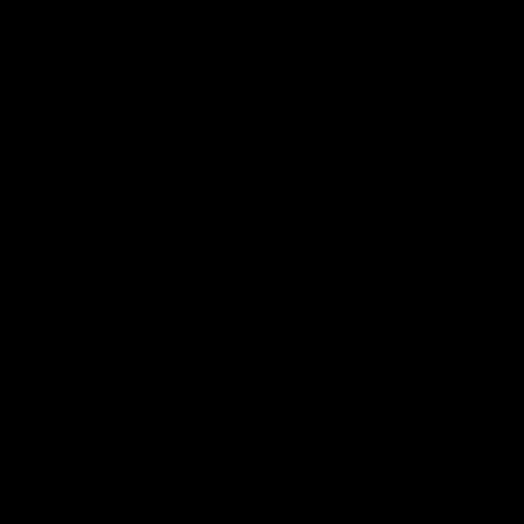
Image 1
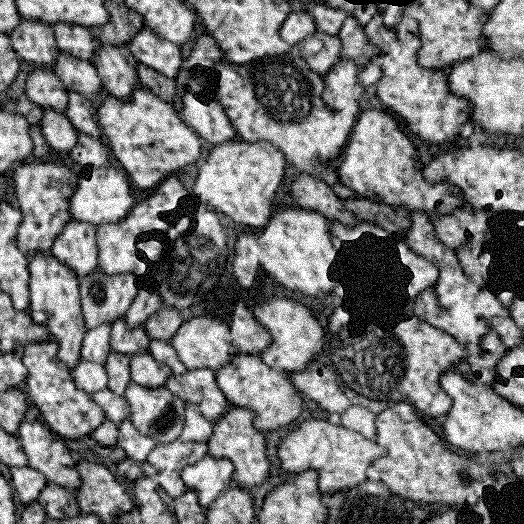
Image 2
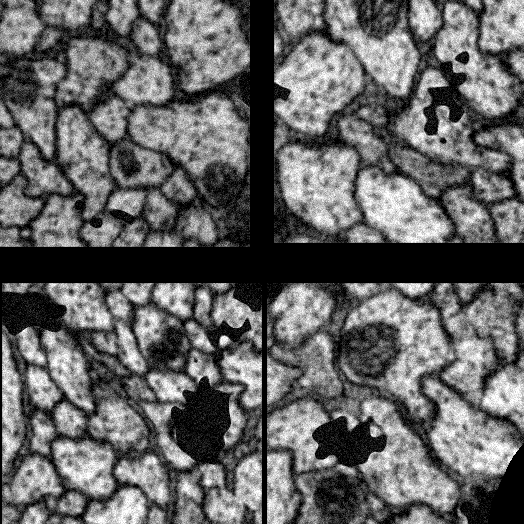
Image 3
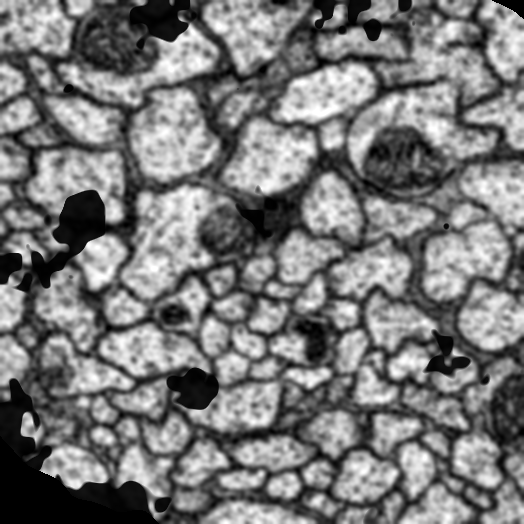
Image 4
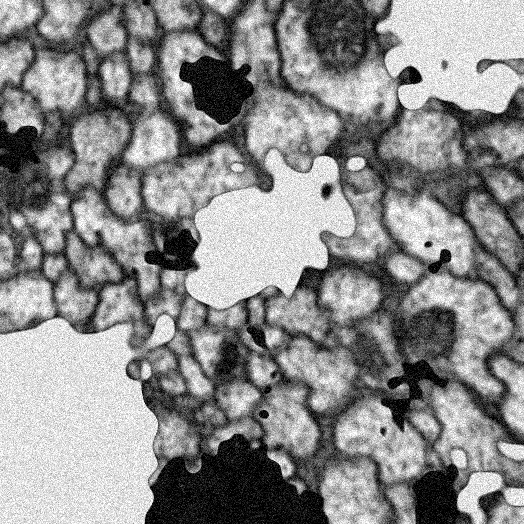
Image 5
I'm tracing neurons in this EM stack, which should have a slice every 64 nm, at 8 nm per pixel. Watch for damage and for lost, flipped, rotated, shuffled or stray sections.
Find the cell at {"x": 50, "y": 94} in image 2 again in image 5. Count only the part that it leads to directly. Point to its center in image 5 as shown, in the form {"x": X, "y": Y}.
{"x": 107, "y": 33}

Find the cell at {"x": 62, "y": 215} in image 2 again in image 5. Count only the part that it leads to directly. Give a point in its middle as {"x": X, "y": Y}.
{"x": 97, "y": 139}

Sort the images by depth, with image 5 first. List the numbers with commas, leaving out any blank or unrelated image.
5, 3, 4, 2

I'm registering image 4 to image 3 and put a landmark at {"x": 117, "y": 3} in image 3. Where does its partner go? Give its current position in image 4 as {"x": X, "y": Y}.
{"x": 9, "y": 247}

